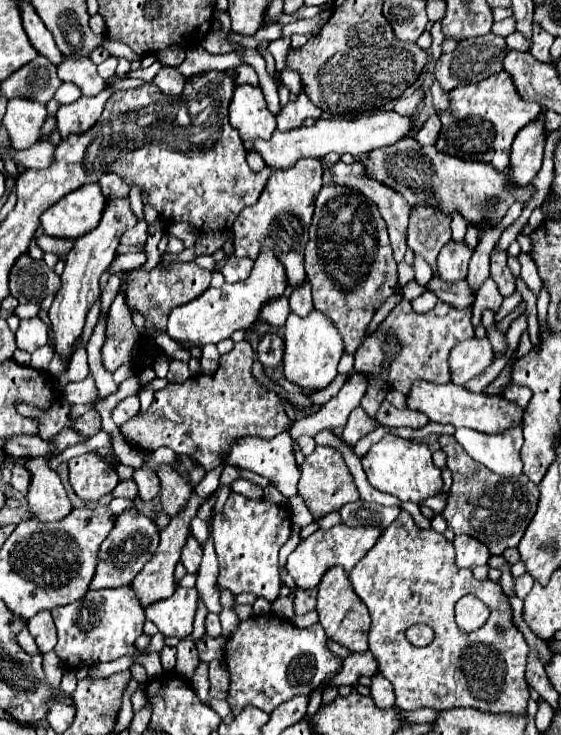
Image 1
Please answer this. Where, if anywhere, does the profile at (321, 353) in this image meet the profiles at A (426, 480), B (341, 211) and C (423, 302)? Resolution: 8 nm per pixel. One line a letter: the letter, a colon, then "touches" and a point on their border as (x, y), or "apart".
A: apart
B: touches (333, 324)
C: apart

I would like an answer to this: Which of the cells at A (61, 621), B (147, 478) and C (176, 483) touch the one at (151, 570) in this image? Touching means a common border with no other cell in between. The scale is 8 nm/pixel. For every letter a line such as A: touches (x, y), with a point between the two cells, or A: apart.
A: touches (136, 596)
B: apart
C: touches (183, 507)

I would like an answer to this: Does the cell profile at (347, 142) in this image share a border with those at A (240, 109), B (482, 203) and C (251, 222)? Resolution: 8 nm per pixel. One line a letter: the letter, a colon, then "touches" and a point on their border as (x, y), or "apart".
A: touches (263, 139)
B: touches (385, 145)
C: touches (294, 163)

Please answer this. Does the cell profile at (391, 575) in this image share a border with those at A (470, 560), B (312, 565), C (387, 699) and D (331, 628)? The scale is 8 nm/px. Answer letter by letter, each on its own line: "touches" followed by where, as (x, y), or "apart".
A: touches (454, 560)
B: touches (368, 551)
C: touches (390, 685)
D: touches (364, 605)

